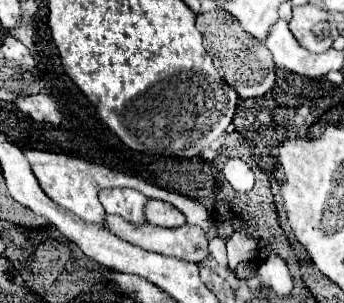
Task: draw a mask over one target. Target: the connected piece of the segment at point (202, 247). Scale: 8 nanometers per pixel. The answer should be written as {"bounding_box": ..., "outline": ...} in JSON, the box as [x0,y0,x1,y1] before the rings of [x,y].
{"bounding_box":[104,214,208,262],"outline":[[[104,214],[104,226],[114,232],[118,238],[136,244],[144,250],[150,252],[158,252],[164,256],[174,256],[174,258],[182,258],[188,262],[200,262],[208,256],[208,240],[204,236],[204,230],[200,226],[192,226],[192,224],[184,224],[180,228],[158,228],[158,226],[150,226],[150,224],[134,224],[122,216],[114,216],[114,214]]]}

